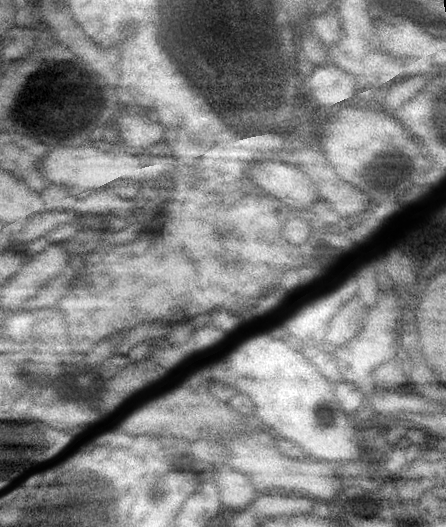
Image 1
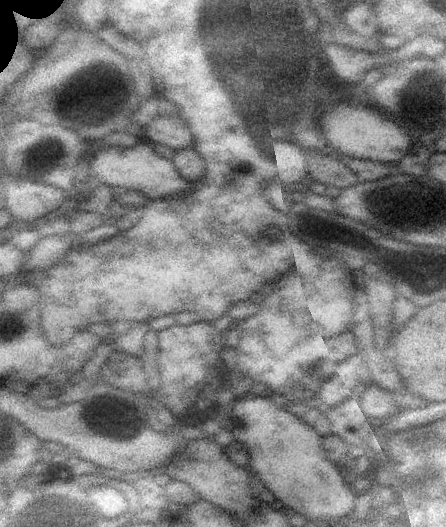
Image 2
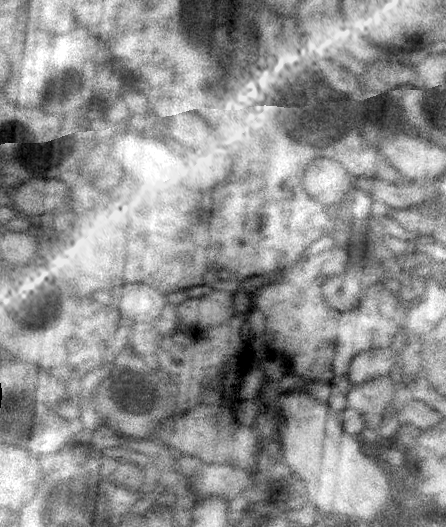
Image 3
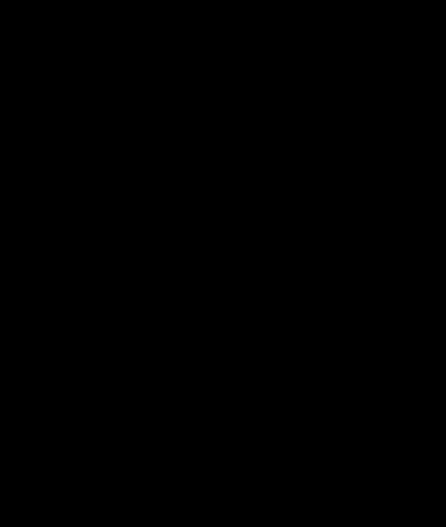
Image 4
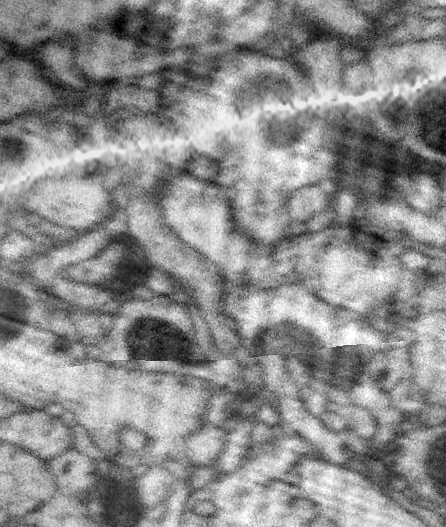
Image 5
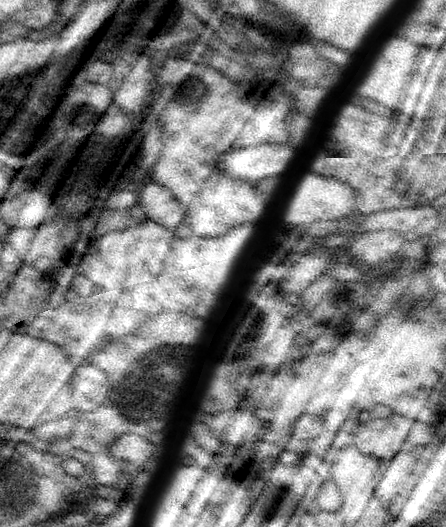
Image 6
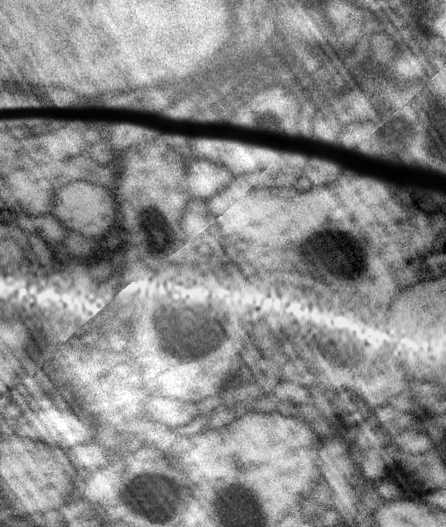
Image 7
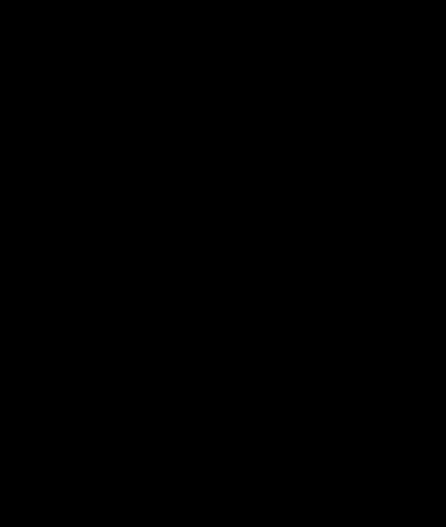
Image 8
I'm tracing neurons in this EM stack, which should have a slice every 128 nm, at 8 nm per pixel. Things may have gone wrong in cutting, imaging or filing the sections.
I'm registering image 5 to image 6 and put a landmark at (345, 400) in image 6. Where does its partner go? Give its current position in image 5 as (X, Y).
(83, 403)

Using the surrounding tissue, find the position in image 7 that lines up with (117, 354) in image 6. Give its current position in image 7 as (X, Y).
(350, 298)

